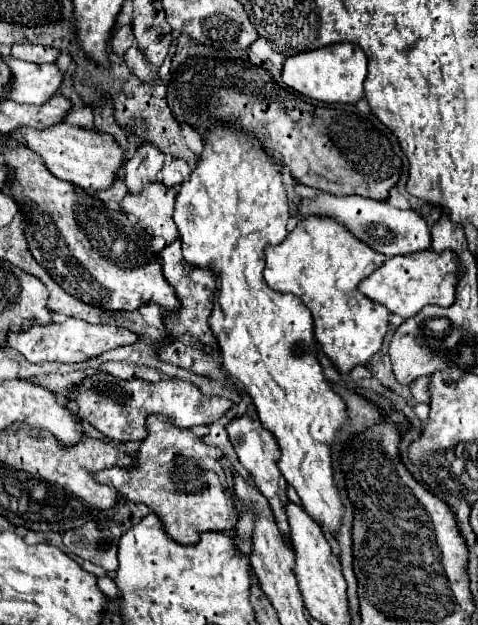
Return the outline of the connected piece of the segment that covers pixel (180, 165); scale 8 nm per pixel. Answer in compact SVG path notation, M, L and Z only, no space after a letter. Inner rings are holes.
M172 160L170 164L166 164L164 168L162 168L162 182L164 182L164 186L168 186L168 188L180 188L180 184L190 176L190 166L184 162L184 160Z

